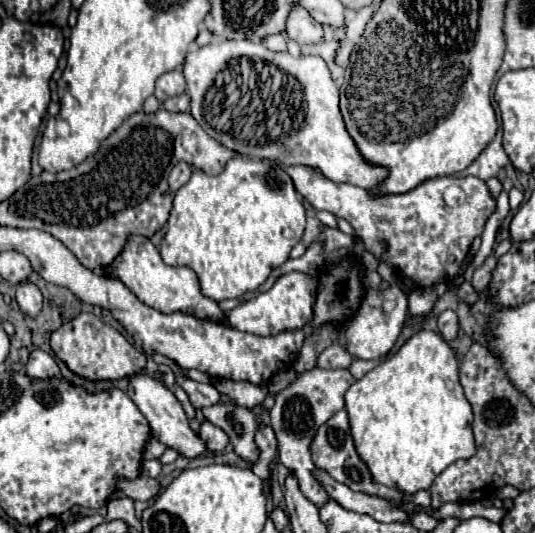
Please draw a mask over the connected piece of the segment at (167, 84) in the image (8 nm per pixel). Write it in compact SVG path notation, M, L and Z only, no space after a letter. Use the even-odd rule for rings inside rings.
M172 70L172 72L166 72L162 74L158 80L156 80L156 92L154 96L158 98L158 102L164 102L166 98L172 98L172 96L178 96L186 90L186 80L184 80L184 74L180 70Z

